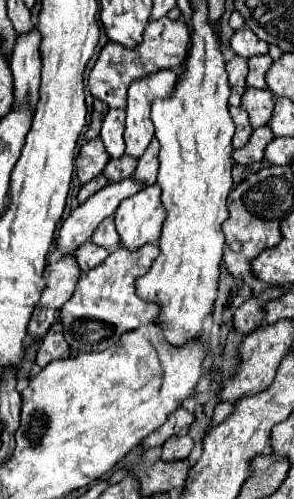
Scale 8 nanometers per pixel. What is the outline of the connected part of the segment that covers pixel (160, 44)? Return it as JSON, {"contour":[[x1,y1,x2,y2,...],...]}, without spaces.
{"contour":[[183,18,151,20,149,26,145,28,143,42,135,50,129,50,115,42,107,42,103,46,95,66,89,72,89,90,95,98,103,100,109,108,125,108,127,88,135,78,143,78,145,74,151,74,161,68,177,70,185,62,187,50,189,50,189,28,183,22]]}

